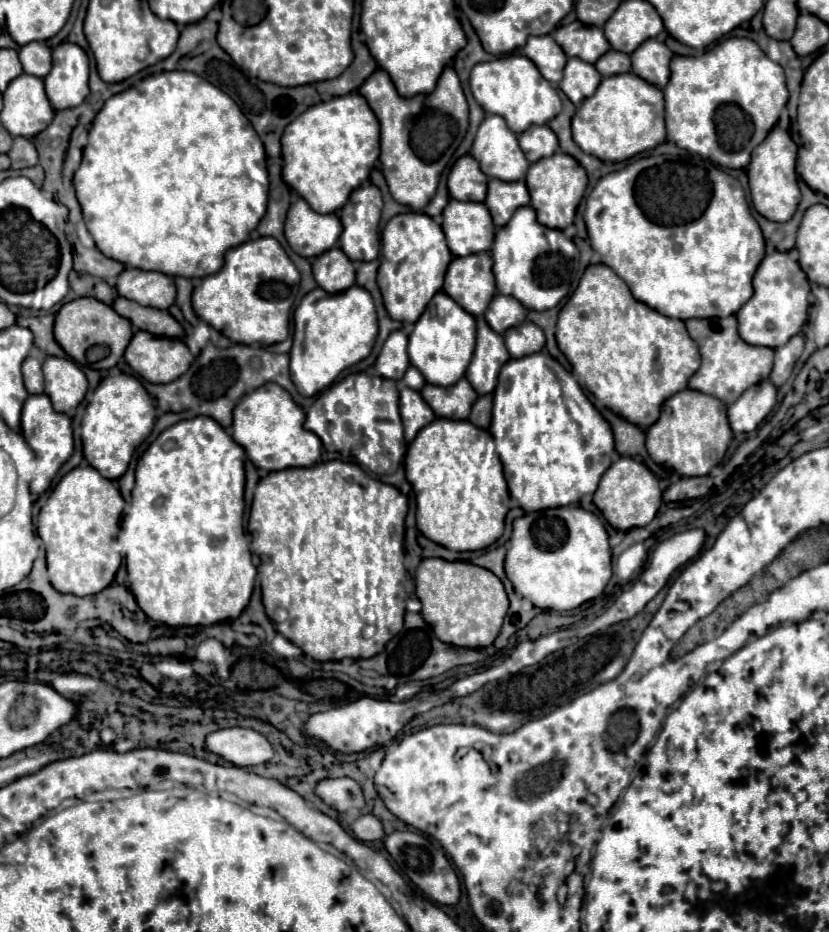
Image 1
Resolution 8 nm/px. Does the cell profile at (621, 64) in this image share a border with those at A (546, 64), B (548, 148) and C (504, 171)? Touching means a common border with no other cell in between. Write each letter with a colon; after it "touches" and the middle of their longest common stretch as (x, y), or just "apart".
A: apart
B: apart
C: apart

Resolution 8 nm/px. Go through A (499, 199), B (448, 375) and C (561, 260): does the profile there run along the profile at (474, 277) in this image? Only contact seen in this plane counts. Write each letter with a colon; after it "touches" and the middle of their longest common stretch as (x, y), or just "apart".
A: apart
B: touches (459, 304)
C: touches (493, 274)

